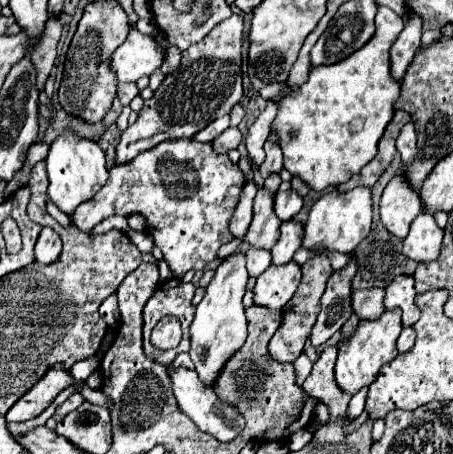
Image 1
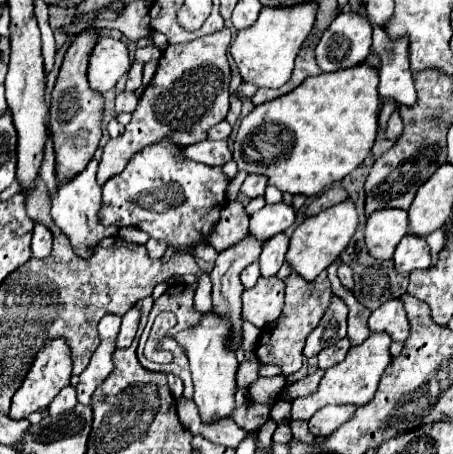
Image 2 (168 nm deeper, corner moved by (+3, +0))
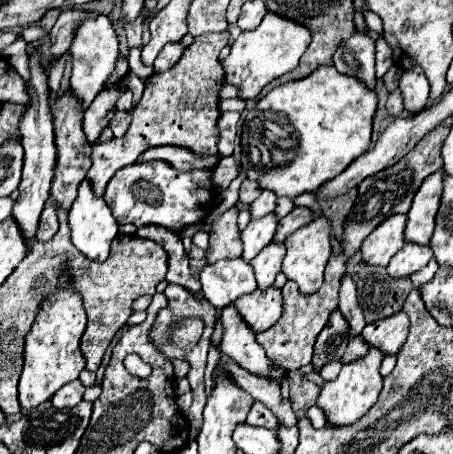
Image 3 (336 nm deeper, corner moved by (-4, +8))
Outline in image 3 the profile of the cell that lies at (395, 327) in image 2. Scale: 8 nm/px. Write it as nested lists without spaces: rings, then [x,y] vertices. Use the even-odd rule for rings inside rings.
[[[399,312],[395,316],[389,316],[389,320],[379,320],[379,324],[367,324],[361,332],[361,338],[381,350],[385,356],[389,354],[397,354],[401,350],[401,346],[405,344],[409,332],[409,324],[407,324],[407,314]]]

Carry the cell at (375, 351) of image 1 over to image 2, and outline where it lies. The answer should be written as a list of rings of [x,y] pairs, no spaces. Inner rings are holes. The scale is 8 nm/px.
[[[374,332],[362,344],[352,346],[342,362],[338,362],[326,370],[316,394],[306,396],[306,398],[296,398],[292,402],[292,418],[294,420],[310,420],[312,414],[326,404],[356,404],[356,406],[366,404],[374,396],[384,370],[392,362],[390,344],[392,344],[392,338],[388,336],[388,332]]]

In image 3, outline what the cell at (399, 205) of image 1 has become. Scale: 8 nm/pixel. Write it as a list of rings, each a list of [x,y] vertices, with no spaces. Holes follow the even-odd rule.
[[[395,214],[379,228],[375,228],[361,246],[363,262],[369,266],[387,266],[389,260],[403,248],[403,224],[407,222],[405,214]]]

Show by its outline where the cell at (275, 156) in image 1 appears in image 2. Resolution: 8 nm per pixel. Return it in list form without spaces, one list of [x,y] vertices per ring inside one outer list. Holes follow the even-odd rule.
[[[248,174],[248,178],[242,184],[242,194],[246,194],[248,198],[256,198],[260,194],[264,194],[264,188],[268,184],[268,178],[262,174]]]

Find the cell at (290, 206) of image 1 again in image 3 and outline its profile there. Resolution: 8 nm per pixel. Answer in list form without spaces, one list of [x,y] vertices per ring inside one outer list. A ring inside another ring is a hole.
[[[267,214],[259,220],[251,220],[247,228],[241,232],[241,242],[243,242],[241,258],[245,262],[251,262],[251,258],[257,256],[273,240],[275,230],[277,230],[275,214]]]

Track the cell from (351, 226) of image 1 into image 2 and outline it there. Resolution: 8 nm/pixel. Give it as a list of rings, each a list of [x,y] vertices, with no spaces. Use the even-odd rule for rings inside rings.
[[[350,198],[344,200],[344,202],[340,202],[340,204],[336,204],[336,206],[330,206],[330,208],[322,210],[320,214],[306,218],[294,230],[294,234],[290,238],[290,248],[286,252],[286,262],[304,280],[312,282],[324,268],[328,268],[334,260],[338,260],[338,256],[342,254],[342,250],[352,240],[356,228],[358,228],[358,212],[356,212],[356,204]]]

